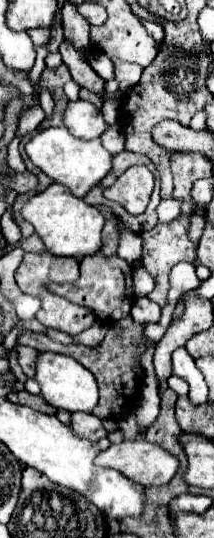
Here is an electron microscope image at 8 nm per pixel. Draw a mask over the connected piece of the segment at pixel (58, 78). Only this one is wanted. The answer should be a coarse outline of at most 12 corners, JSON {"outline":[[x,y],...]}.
{"outline":[[66,65],[44,69],[40,87],[48,87],[56,107],[42,125],[62,125],[68,97],[64,83],[70,81]]}

